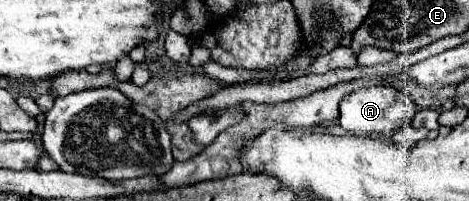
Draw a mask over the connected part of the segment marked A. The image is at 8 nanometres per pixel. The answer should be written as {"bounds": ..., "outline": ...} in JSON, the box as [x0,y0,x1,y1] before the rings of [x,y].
{"bounds":[341,86,417,136],"outline":[[[369,86],[369,88],[359,88],[351,94],[347,94],[343,100],[341,100],[341,128],[353,136],[367,136],[367,134],[385,134],[385,132],[393,132],[393,130],[399,130],[403,128],[411,118],[413,114],[417,112],[415,110],[415,104],[413,100],[397,90],[397,88],[391,88],[391,86]]]}

